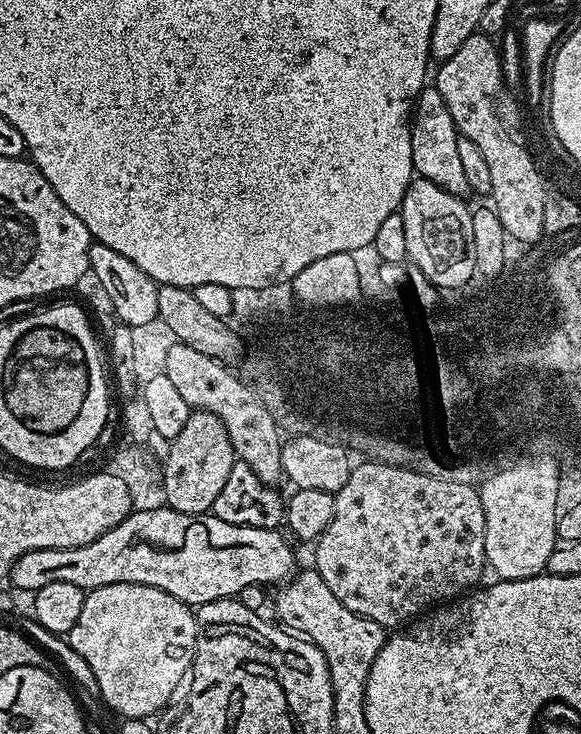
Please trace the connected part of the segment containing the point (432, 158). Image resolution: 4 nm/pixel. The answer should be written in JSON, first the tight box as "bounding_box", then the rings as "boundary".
{"bounding_box":[410,86,469,198],"boundary":[[[426,86],[416,95],[410,130],[410,158],[413,173],[419,179],[434,182],[434,186],[442,186],[442,190],[461,198],[469,195],[466,173],[458,155],[458,133],[454,118],[450,118],[450,110],[446,110],[446,102],[435,86]]]}

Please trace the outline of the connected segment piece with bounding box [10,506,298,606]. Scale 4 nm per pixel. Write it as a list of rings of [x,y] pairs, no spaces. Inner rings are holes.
[[[167,506],[144,508],[141,512],[133,510],[125,520],[118,522],[118,526],[106,530],[106,534],[86,546],[43,548],[22,554],[22,558],[12,563],[11,587],[37,592],[42,590],[42,586],[50,586],[50,582],[71,582],[85,590],[110,586],[111,583],[138,583],[164,590],[189,606],[199,606],[215,600],[236,598],[246,586],[276,586],[287,581],[297,571],[298,565],[291,546],[280,534],[275,528],[234,526],[211,514],[191,516]]]

